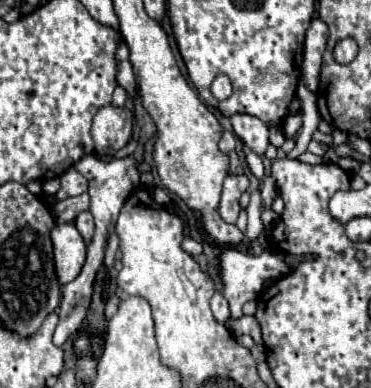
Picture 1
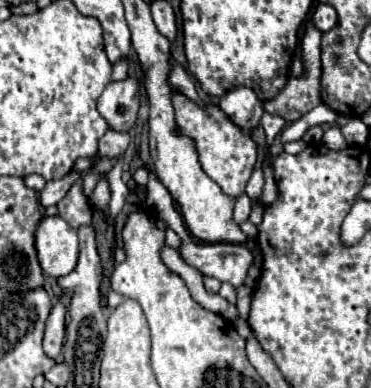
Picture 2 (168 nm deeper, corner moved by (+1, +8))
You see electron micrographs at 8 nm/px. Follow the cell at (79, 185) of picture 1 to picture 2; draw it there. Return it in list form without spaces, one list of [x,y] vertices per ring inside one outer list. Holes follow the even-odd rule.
[[[70,172],[68,176],[64,176],[64,180],[52,180],[52,182],[48,182],[48,184],[44,186],[44,190],[40,192],[40,204],[42,204],[44,208],[48,208],[48,206],[52,206],[52,204],[58,204],[58,202],[66,196],[68,188],[72,186],[72,182],[74,182],[78,176],[80,176],[78,172]]]

